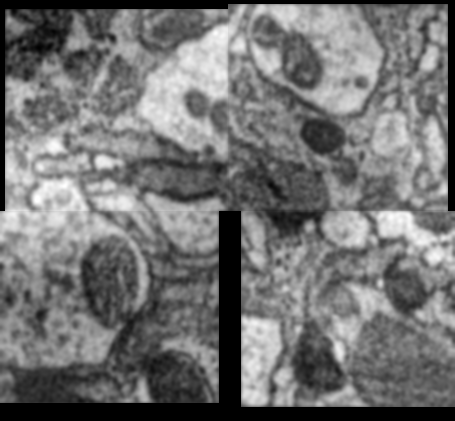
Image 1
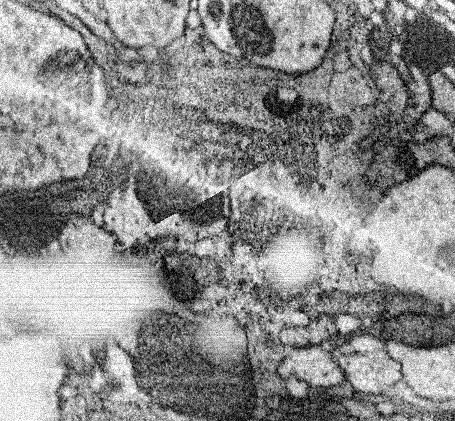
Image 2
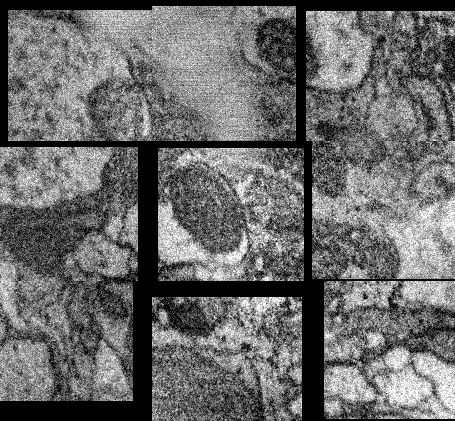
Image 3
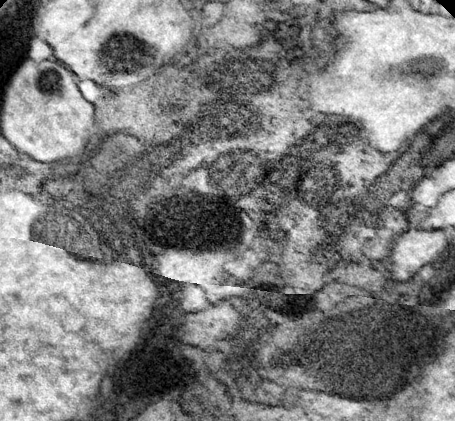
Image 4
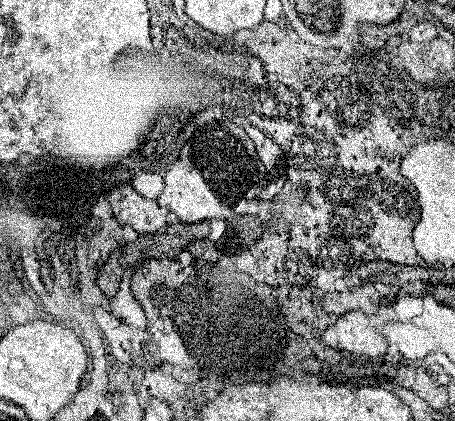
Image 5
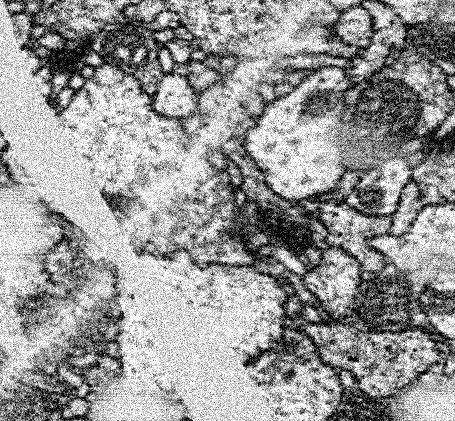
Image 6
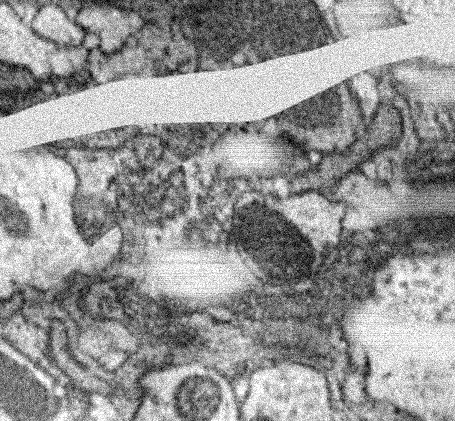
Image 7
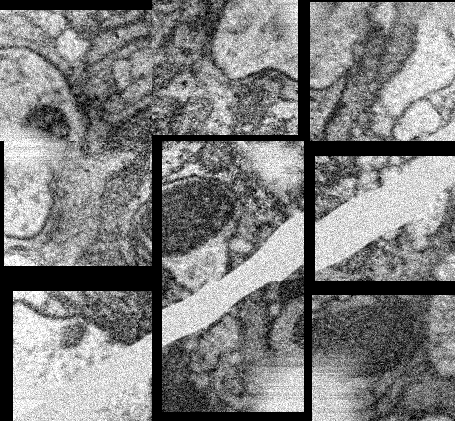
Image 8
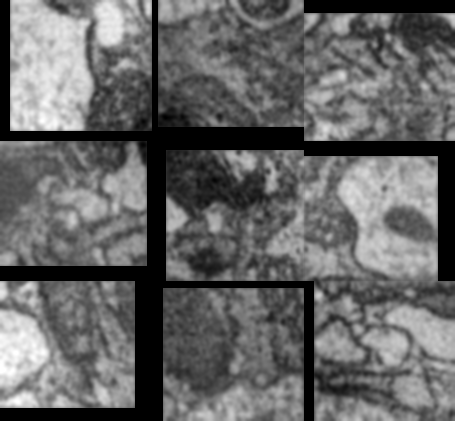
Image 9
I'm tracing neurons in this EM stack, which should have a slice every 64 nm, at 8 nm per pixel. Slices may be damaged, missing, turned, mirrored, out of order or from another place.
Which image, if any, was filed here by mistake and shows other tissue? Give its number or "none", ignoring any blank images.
6

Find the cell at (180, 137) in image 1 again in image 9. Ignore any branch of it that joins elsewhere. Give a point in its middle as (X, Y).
(422, 215)

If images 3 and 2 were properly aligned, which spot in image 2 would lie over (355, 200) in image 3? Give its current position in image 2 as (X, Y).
(322, 175)

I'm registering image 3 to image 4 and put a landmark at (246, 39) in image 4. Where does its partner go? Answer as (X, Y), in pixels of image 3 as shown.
(378, 130)

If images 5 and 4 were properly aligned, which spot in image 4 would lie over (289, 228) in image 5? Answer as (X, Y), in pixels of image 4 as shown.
(286, 239)

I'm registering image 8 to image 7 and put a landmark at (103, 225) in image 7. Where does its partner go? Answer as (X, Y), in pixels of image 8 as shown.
(261, 90)

